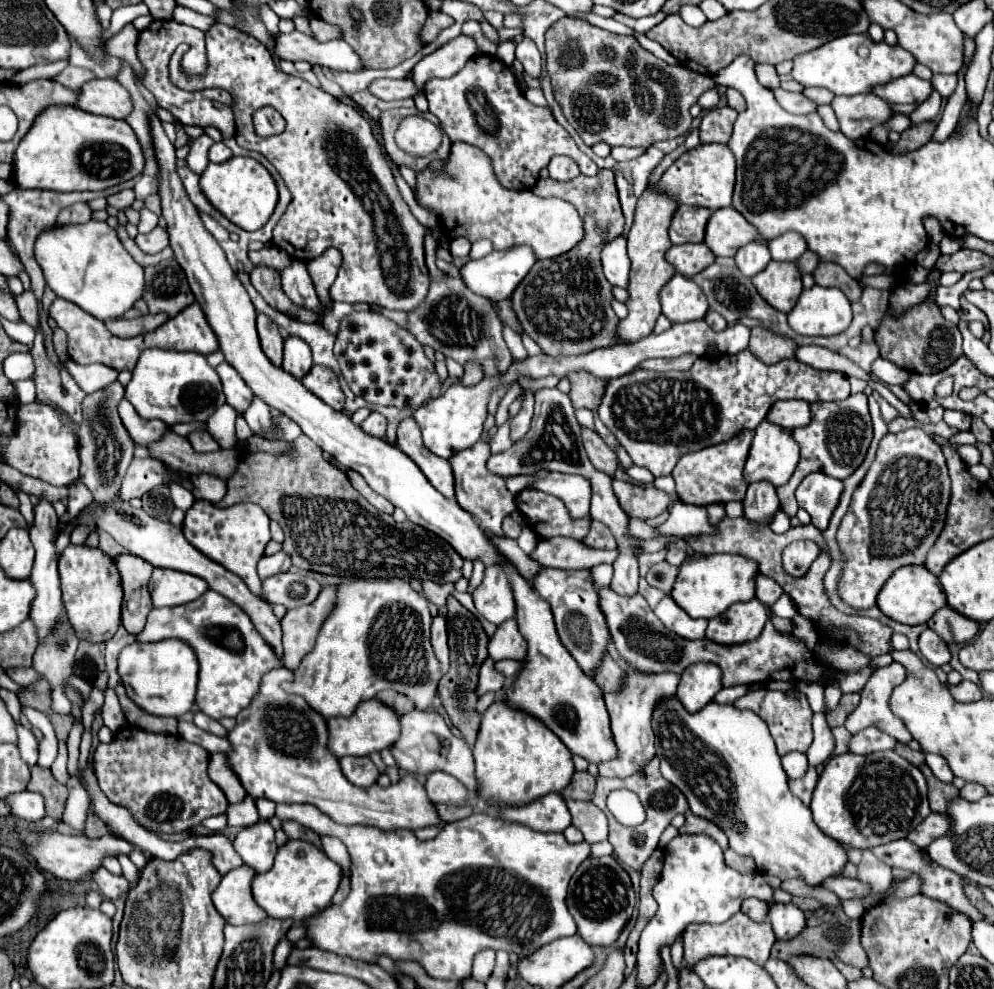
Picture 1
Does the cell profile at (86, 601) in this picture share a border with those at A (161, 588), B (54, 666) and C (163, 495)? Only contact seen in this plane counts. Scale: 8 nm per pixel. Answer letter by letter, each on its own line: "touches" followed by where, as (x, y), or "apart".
A: apart
B: touches (72, 626)
C: apart

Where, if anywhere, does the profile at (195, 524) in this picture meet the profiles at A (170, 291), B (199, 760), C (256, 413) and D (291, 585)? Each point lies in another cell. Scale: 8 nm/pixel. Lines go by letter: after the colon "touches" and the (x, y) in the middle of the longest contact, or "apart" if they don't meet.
A: apart
B: apart
C: apart
D: touches (261, 588)

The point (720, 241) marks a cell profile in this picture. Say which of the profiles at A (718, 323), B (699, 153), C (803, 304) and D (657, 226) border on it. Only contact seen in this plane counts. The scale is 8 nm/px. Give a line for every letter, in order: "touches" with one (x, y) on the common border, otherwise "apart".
A: apart
B: touches (722, 207)
C: apart
D: apart

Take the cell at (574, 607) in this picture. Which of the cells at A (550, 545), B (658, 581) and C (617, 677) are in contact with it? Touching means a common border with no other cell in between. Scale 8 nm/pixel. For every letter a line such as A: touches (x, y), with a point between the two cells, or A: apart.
A: touches (565, 568)
B: apart
C: touches (598, 664)

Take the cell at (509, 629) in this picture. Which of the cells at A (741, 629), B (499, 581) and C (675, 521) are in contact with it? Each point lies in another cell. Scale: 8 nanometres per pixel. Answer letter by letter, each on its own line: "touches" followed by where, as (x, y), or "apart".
A: apart
B: touches (506, 621)
C: apart

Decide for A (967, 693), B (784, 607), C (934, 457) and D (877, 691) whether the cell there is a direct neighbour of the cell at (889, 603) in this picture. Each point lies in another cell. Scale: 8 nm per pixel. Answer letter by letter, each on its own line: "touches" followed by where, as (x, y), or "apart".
A: apart
B: apart
C: touches (891, 575)
D: apart

